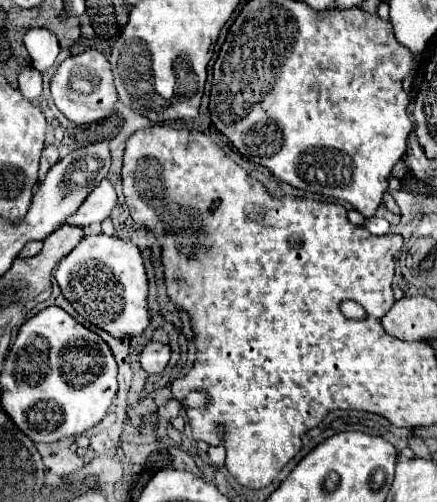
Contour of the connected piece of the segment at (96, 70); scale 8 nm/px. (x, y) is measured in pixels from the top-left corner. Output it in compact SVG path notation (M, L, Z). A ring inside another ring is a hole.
M88 49L80 55L64 59L50 79L50 91L52 91L54 105L74 125L88 125L88 123L106 119L114 113L116 101L109 101L109 103L106 101L106 99L116 99L114 77L112 77L108 59L96 49ZM90 93L94 93L94 95L90 95Z

